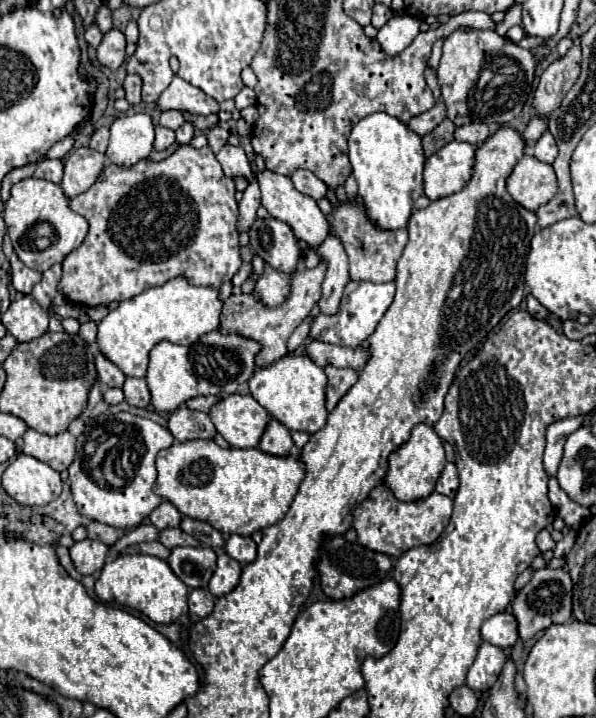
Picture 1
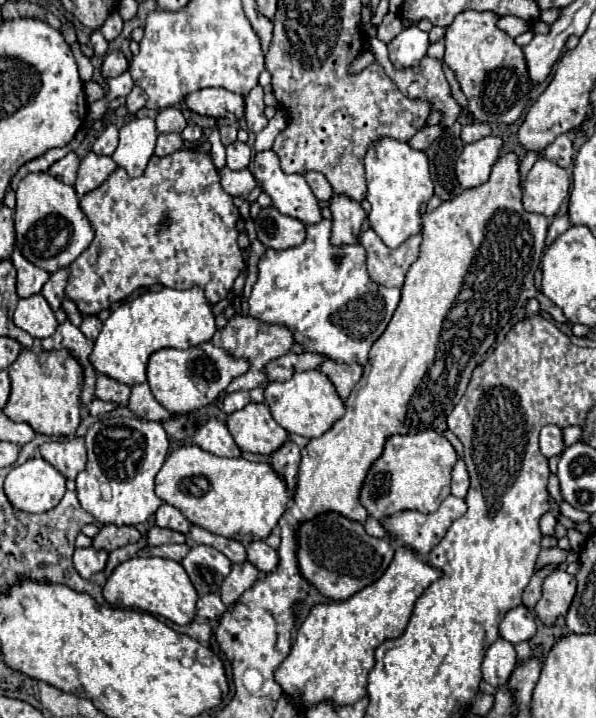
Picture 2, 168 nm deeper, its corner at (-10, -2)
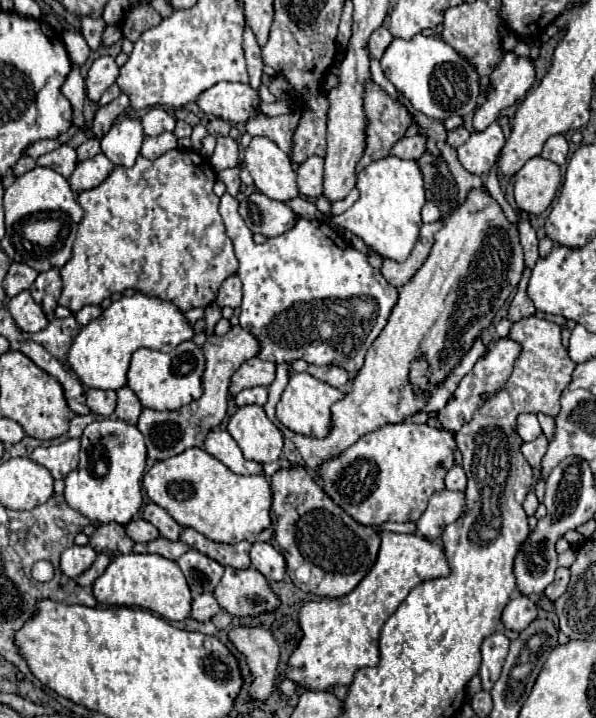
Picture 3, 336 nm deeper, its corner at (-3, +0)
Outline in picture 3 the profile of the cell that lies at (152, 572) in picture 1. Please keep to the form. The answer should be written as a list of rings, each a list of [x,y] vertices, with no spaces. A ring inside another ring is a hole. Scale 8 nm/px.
[[[121,554],[111,560],[107,570],[95,580],[93,596],[105,606],[137,606],[177,622],[191,614],[191,592],[177,562],[159,554]]]

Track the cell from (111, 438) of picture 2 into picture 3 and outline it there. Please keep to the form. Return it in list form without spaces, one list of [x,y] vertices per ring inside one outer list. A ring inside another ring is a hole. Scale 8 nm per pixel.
[[[119,418],[91,422],[81,436],[81,454],[77,470],[65,478],[67,504],[93,522],[127,524],[141,508],[141,478],[147,466],[143,434]]]

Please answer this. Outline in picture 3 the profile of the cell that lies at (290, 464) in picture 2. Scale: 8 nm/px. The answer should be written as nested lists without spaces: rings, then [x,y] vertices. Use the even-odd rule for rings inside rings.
[[[305,468],[279,470],[271,476],[269,482],[273,492],[273,512],[277,516],[275,542],[287,560],[287,572],[291,578],[301,564],[307,564],[311,568],[311,578],[307,584],[297,584],[301,590],[329,598],[349,594],[371,570],[369,562],[373,566],[377,558],[377,530],[361,526],[351,516],[347,516],[321,490],[321,486]]]

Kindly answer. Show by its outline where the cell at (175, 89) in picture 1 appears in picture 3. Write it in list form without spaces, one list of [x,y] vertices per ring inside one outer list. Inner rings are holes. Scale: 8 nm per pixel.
[[[219,82],[201,94],[197,104],[205,114],[213,114],[227,122],[245,124],[255,116],[261,100],[257,90],[249,84]]]

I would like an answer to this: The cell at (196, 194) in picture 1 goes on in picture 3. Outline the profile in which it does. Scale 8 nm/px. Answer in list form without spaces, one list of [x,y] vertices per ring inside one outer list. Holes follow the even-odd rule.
[[[175,148],[157,160],[139,156],[133,168],[117,166],[103,184],[81,192],[77,202],[85,214],[73,244],[73,256],[61,268],[63,294],[59,304],[77,314],[83,306],[101,304],[113,294],[113,290],[123,292],[127,288],[167,298],[183,312],[213,304],[221,282],[237,272],[233,242],[227,238],[223,218],[219,214],[219,198],[213,192],[215,180],[215,170],[211,170],[207,158],[195,150]]]

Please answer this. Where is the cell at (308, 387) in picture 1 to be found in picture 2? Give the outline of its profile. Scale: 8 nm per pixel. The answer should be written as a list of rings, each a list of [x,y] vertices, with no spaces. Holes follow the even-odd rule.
[[[320,370],[296,372],[286,382],[268,382],[264,386],[264,398],[266,398],[264,402],[270,408],[272,418],[284,430],[288,430],[292,434],[306,436],[306,438],[322,436],[344,416],[344,402],[340,400],[330,378]]]

